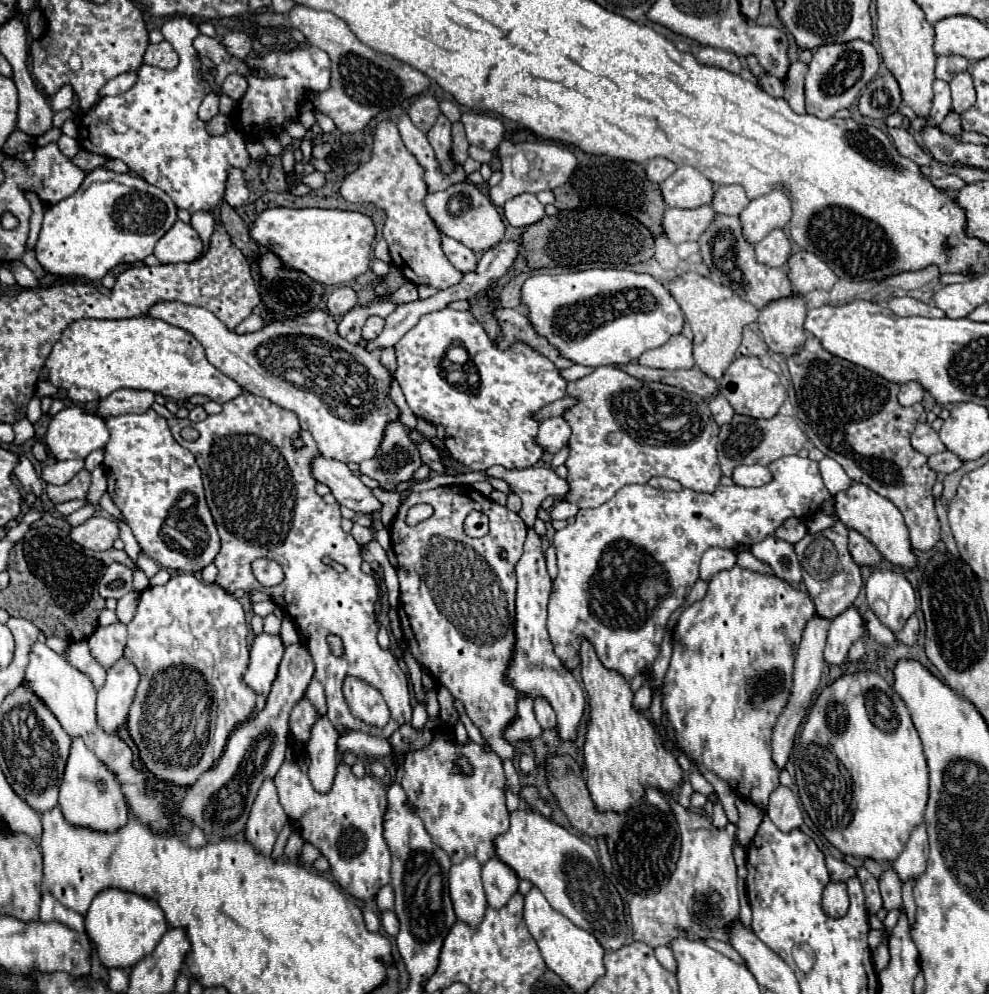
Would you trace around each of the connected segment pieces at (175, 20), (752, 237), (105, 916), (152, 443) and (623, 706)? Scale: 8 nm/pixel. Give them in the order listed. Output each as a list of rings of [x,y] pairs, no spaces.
[[[168,17],[162,25],[162,35],[180,55],[178,67],[164,70],[143,64],[132,89],[116,97],[102,97],[92,107],[92,111],[82,115],[78,123],[78,143],[90,153],[124,161],[132,173],[166,191],[178,209],[186,209],[190,213],[210,211],[224,197],[228,171],[232,167],[246,169],[250,165],[250,155],[246,151],[246,135],[240,131],[228,131],[226,135],[214,137],[206,131],[206,121],[198,119],[198,107],[202,99],[212,91],[210,83],[202,75],[198,51],[194,51],[194,39],[200,35],[198,23],[190,17]]]
[[[774,189],[768,195],[752,199],[740,213],[742,233],[750,243],[762,241],[772,229],[784,227],[790,221],[790,199],[784,191]]]
[[[106,889],[98,893],[90,905],[86,931],[96,945],[96,953],[104,967],[128,969],[154,951],[160,937],[168,931],[168,925],[162,909],[152,899],[144,899],[120,889]]]
[[[152,409],[140,415],[108,417],[106,427],[110,431],[110,441],[106,445],[106,455],[104,455],[108,491],[116,507],[126,517],[140,549],[162,567],[180,573],[198,573],[204,567],[208,567],[220,551],[220,537],[204,499],[200,467],[194,455],[174,441],[166,425],[166,419],[156,415]]]
[[[582,641],[580,645],[580,669],[590,703],[584,741],[584,765],[588,771],[586,783],[596,809],[622,813],[628,807],[642,803],[646,785],[674,793],[682,781],[682,769],[676,757],[666,751],[664,739],[658,735],[656,727],[632,705],[634,693],[630,683],[618,671],[606,669],[588,641]]]

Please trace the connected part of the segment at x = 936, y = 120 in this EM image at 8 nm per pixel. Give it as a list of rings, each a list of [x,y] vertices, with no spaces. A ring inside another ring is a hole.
[[[934,81],[934,99],[932,99],[932,109],[926,117],[916,115],[910,121],[910,127],[920,133],[926,127],[936,127],[942,123],[942,119],[950,113],[952,103],[950,103],[950,87],[946,81]]]

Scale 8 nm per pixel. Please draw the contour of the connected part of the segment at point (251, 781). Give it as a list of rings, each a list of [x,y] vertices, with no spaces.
[[[294,643],[286,647],[284,659],[278,669],[278,677],[272,683],[272,691],[268,695],[264,711],[256,715],[256,719],[242,723],[232,731],[228,745],[212,769],[200,775],[200,779],[188,787],[186,795],[178,803],[178,815],[192,819],[206,835],[212,833],[218,839],[234,837],[238,831],[246,827],[246,819],[250,807],[256,799],[256,793],[266,777],[274,777],[280,765],[284,763],[288,749],[288,715],[292,705],[304,697],[310,681],[314,677],[314,661],[310,651],[302,643]]]

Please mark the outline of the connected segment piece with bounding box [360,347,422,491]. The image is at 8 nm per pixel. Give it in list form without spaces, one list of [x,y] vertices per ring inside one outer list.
[[[384,347],[384,349],[380,349],[380,351],[378,351],[378,359],[380,359],[380,363],[382,363],[382,365],[390,371],[390,375],[392,375],[390,399],[392,399],[392,403],[398,407],[400,415],[398,415],[398,419],[394,419],[394,421],[390,421],[390,423],[386,425],[386,435],[384,435],[384,439],[382,439],[382,443],[380,443],[378,455],[376,455],[374,459],[370,459],[370,461],[362,461],[362,463],[360,463],[360,473],[368,475],[370,479],[378,481],[380,487],[384,487],[384,489],[390,491],[390,489],[396,489],[398,483],[412,481],[412,479],[414,479],[414,471],[418,471],[418,467],[422,467],[422,459],[420,459],[420,455],[418,455],[416,443],[410,439],[410,431],[416,429],[416,415],[410,411],[410,407],[408,407],[408,403],[406,403],[406,399],[404,399],[404,395],[402,395],[402,389],[400,389],[400,385],[396,383],[396,377],[394,377],[394,375],[396,375],[396,351],[394,351],[394,347]]]

